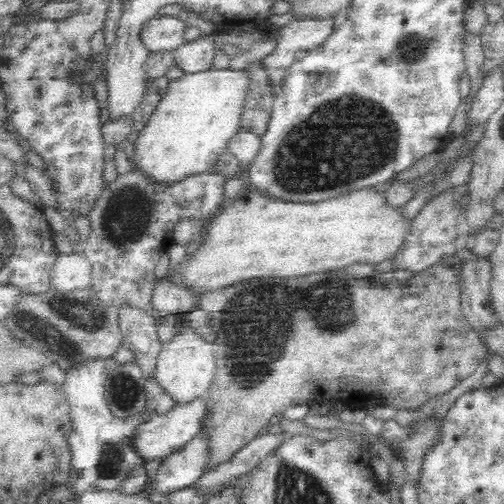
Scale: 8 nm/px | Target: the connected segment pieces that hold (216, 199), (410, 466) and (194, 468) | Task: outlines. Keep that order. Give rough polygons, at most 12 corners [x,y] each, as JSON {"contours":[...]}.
{"contours":[[[131,170],[89,215],[89,292],[154,309],[154,271],[184,218],[226,204],[212,170],[175,185]],[[435,410],[402,426],[388,419],[381,435],[419,488],[424,456],[442,440]],[[198,435],[162,458],[142,495],[168,495],[196,484],[207,446]]]}

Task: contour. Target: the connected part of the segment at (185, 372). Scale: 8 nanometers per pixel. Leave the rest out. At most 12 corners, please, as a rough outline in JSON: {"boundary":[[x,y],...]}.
{"boundary":[[190,325],[164,343],[156,381],[174,403],[206,396],[215,346]]}

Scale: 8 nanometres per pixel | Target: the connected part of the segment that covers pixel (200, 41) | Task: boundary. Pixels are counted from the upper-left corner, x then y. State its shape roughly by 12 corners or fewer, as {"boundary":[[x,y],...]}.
{"boundary":[[212,34],[173,50],[174,64],[188,74],[211,67]]}

